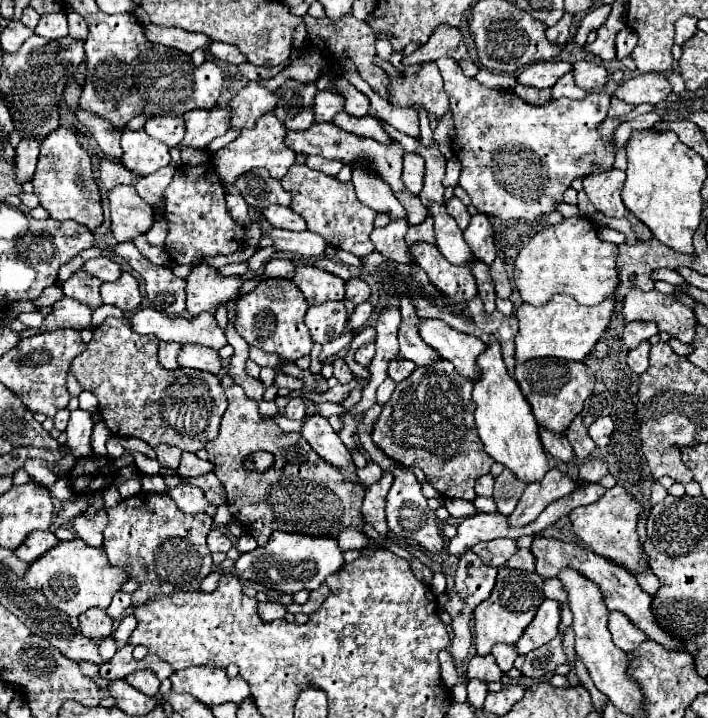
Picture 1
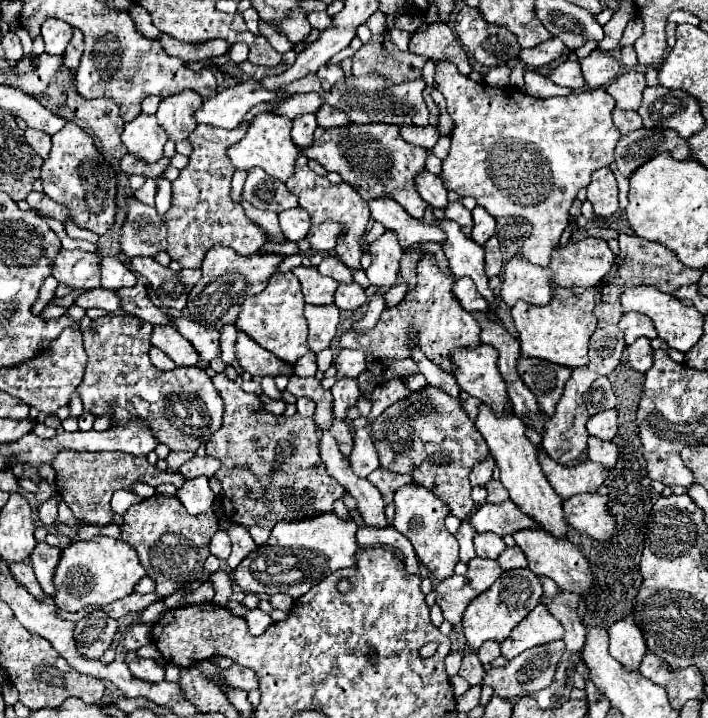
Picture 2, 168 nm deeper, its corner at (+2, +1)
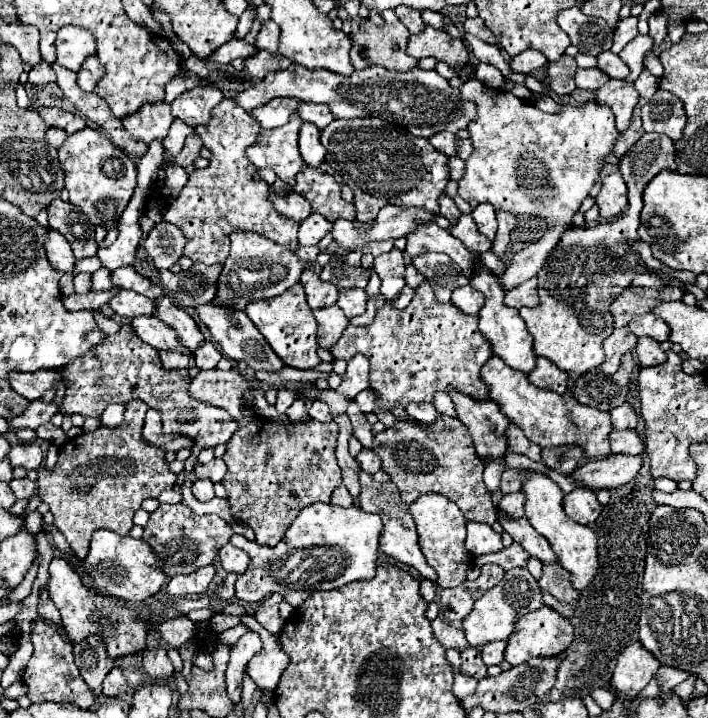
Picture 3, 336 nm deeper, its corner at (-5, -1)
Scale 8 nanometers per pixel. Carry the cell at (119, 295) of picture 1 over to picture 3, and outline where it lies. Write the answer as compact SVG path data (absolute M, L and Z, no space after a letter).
M163 296L163 298L157 300L157 312L155 312L155 316L177 332L181 344L185 348L189 348L191 354L205 342L205 338L203 338L197 322L185 310L181 310L177 304L173 304L171 298Z

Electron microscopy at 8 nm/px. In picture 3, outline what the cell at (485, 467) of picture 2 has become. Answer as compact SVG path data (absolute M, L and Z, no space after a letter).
M451 392L451 400L455 402L459 420L467 426L467 430L473 438L473 446L475 446L479 458L501 458L507 450L503 434L505 434L505 428L509 426L509 420L501 414L499 406L493 400L473 400L461 392Z

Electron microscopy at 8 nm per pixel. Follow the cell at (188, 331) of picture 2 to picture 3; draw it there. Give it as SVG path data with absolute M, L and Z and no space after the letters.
M205 342L197 352L195 352L195 366L199 370L211 370L217 366L217 362L221 360L221 352L211 344Z

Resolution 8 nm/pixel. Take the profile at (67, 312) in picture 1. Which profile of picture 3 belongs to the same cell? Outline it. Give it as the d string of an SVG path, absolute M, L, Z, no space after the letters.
M121 290L109 304L119 316L125 316L125 318L139 316L139 314L153 314L157 308L155 300L149 300L133 290Z

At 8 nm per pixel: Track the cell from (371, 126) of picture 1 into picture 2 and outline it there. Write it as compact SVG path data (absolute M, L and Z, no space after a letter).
M322 106L316 114L318 126L322 128L338 128L338 126L350 126L350 118L346 118L346 114L342 114L342 110L334 110L334 106Z

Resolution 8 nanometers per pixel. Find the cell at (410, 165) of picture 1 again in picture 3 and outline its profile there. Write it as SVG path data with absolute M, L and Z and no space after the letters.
M443 194L443 196L439 198L439 208L441 208L441 216L447 218L451 226L453 226L453 224L459 220L459 216L461 216L461 212L457 210L453 198L449 198L447 194Z

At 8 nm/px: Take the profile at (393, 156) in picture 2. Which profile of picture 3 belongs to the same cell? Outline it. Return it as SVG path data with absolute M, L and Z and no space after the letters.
M381 118L333 120L321 130L321 144L327 150L325 162L345 178L355 194L357 222L369 224L385 204L415 206L439 214L437 196L449 182L449 158L437 152L427 138L417 138L405 128Z

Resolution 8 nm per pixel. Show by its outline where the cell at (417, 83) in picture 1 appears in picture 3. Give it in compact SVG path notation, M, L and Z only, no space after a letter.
M367 20L365 24L359 26L359 32L353 38L353 48L351 48L351 64L355 68L367 68L369 64L377 64L383 68L391 68L391 70L409 70L417 66L417 60L405 54L407 48L407 40L409 40L409 30L401 24L383 24L383 26L375 26L371 20Z

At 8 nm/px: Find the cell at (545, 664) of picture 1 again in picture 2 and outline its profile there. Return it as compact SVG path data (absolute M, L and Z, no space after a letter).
M556 640L556 642L548 642L536 648L530 648L526 652L522 652L520 656L512 658L508 666L502 668L492 668L486 672L484 676L484 684L494 688L494 694L500 698L520 698L520 696L532 696L538 690L546 688L552 684L554 680L554 672L556 666L560 662L564 654L564 640Z

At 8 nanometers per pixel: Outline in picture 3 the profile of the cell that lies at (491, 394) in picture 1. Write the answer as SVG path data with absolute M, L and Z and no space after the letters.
M529 472L527 482L523 484L523 492L527 496L527 504L525 504L525 516L527 520L533 524L533 528L547 538L551 550L557 556L557 562L571 574L571 586L577 592L585 592L589 588L589 584L593 582L593 578L599 572L599 562L597 562L597 534L593 528L589 526L581 526L575 520L571 520L565 512L563 512L563 492L561 488L545 474L539 472Z

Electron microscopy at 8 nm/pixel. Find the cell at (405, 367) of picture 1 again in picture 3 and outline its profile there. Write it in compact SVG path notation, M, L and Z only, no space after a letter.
M437 392L433 404L435 404L435 408L437 408L441 414L445 414L445 416L457 416L455 404L453 404L453 400L451 400L445 392Z

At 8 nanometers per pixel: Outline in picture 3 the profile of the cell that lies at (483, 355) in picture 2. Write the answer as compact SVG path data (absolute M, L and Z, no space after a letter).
M493 356L481 370L481 380L489 386L491 390L491 400L495 400L501 408L501 412L517 424L525 436L533 442L539 444L541 448L553 448L553 446L581 446L583 456L589 460L605 458L611 454L609 448L609 432L613 430L611 426L611 416L609 412L579 404L571 394L555 394L543 388L537 388L527 380L527 374L517 372L509 368L501 358Z

